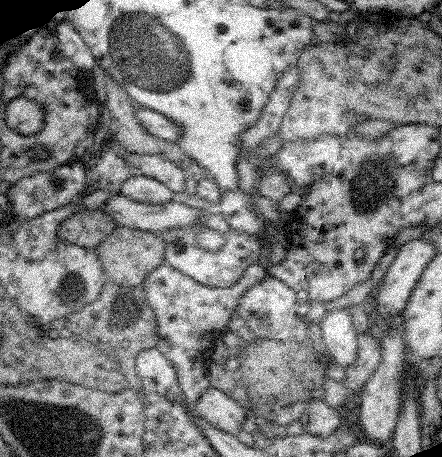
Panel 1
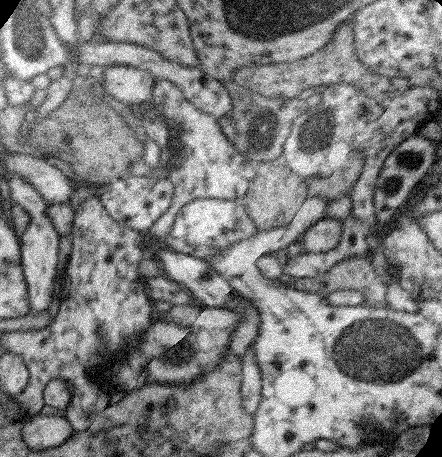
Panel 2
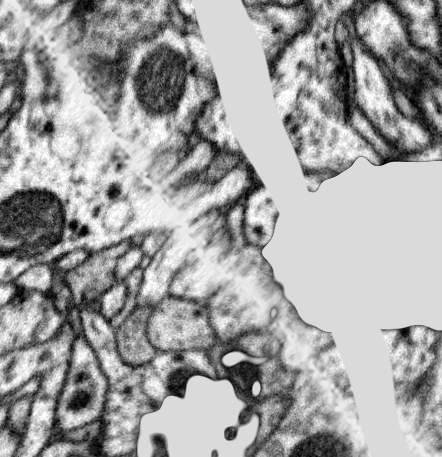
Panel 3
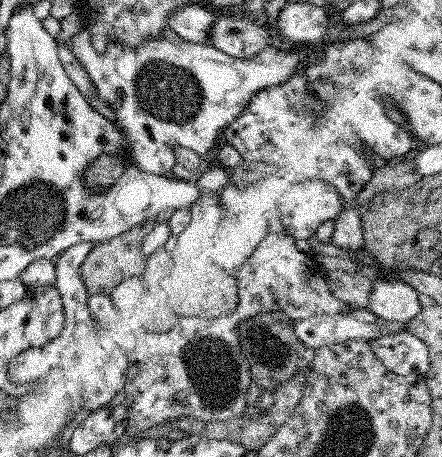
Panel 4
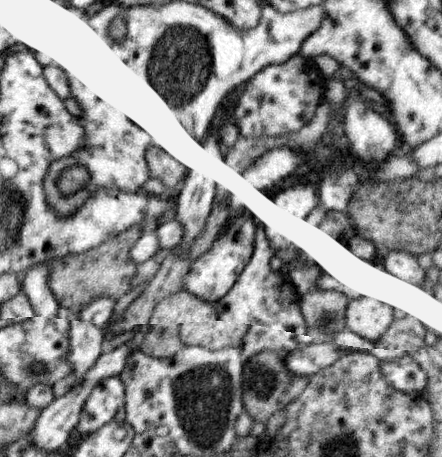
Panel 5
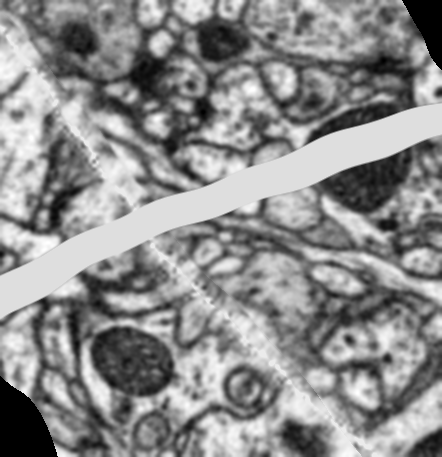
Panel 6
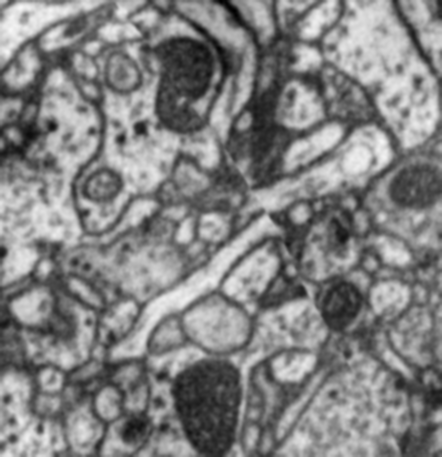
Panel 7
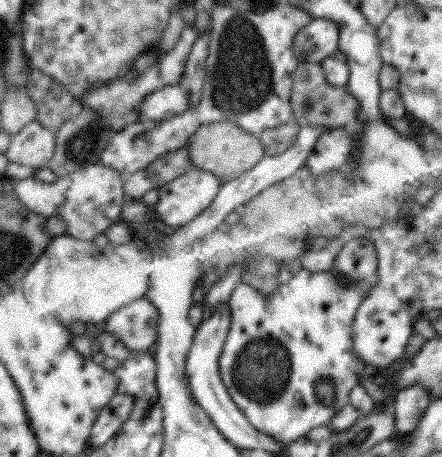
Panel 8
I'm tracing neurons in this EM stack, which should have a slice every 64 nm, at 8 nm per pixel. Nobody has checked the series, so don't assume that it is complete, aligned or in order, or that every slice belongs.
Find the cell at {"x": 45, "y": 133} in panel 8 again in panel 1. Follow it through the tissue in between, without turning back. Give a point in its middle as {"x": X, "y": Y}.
{"x": 216, "y": 408}

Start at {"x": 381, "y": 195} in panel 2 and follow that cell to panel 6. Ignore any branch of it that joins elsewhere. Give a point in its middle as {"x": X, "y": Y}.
{"x": 426, "y": 260}

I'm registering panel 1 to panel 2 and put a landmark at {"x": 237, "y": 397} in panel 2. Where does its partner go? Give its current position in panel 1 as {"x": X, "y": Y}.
{"x": 306, "y": 82}

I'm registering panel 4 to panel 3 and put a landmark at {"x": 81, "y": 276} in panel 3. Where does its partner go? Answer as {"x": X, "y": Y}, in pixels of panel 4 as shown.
{"x": 90, "y": 267}

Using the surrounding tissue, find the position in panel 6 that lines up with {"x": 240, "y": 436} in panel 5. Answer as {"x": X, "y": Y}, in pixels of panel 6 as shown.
{"x": 369, "y": 93}

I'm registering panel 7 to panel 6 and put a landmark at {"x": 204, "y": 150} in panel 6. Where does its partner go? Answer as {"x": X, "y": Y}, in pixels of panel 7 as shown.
{"x": 269, "y": 266}

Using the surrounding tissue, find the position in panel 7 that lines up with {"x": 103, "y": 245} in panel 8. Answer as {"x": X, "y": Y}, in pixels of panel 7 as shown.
{"x": 319, "y": 199}

